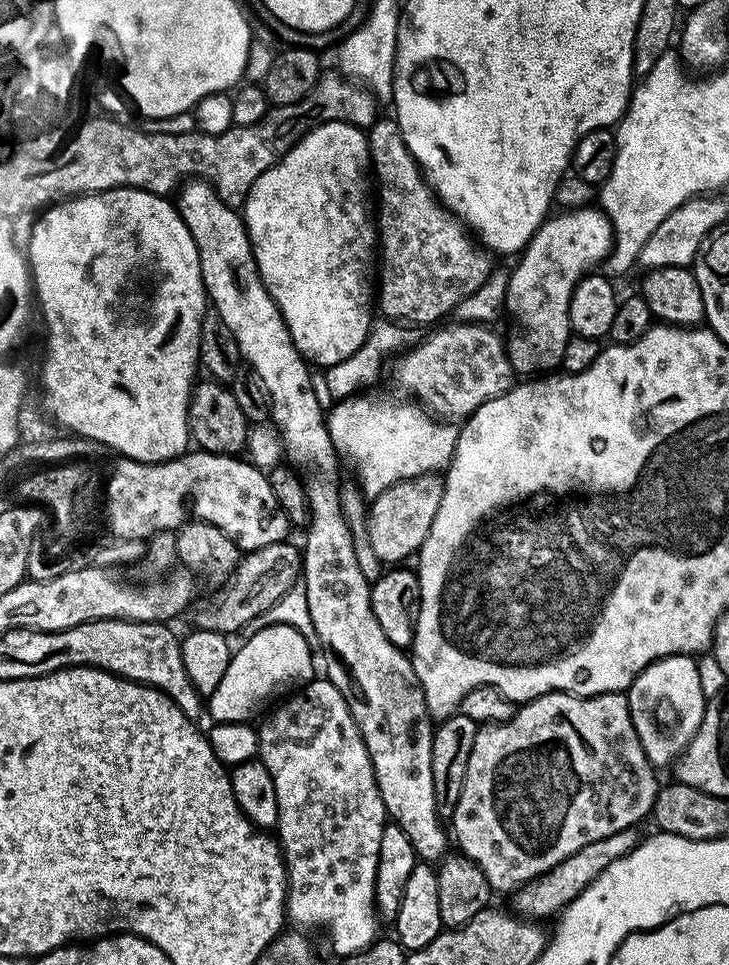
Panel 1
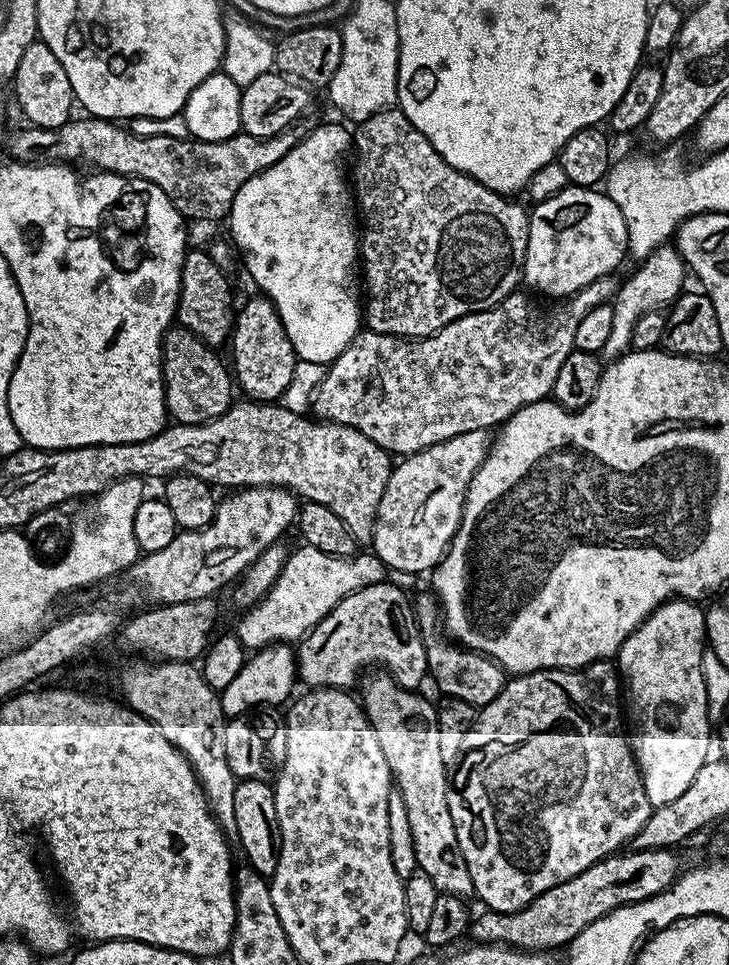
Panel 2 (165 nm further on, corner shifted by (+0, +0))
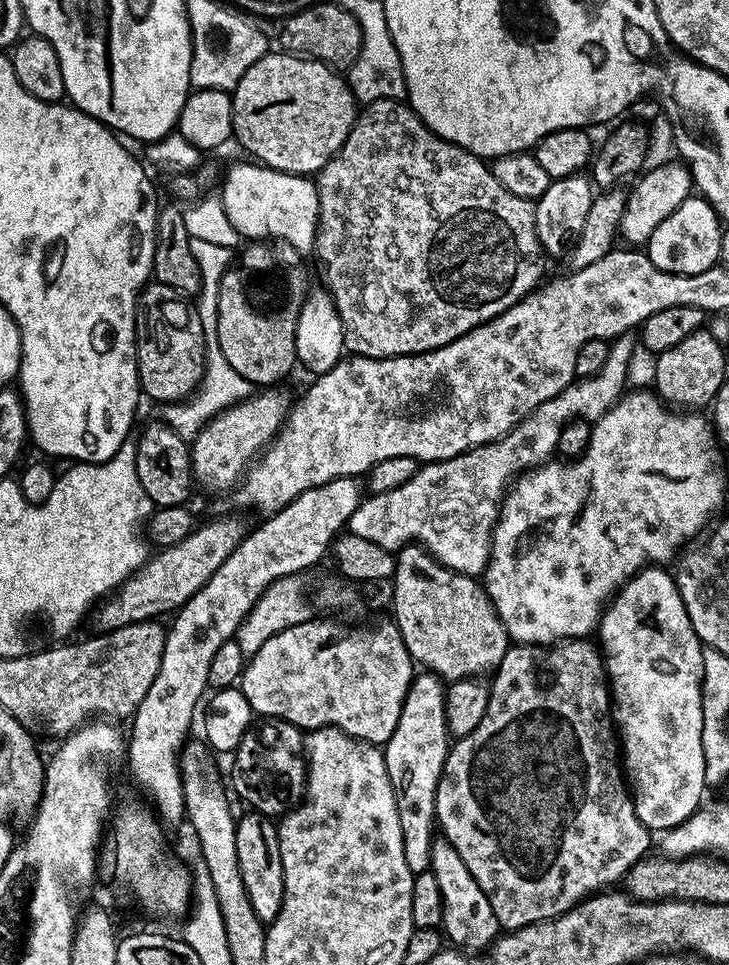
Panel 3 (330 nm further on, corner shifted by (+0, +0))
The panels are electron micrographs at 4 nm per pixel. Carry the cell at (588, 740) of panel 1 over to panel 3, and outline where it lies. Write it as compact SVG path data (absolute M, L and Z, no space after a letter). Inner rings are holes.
M572 640L567 642L560 642L557 648L553 646L512 646L505 651L504 655L500 657L498 661L498 667L500 669L496 672L496 677L490 680L490 691L488 694L488 705L486 706L486 714L482 718L482 722L478 722L478 726L470 734L459 737L449 747L448 756L444 759L444 769L440 775L440 781L436 787L436 822L441 832L443 839L450 842L450 846L454 846L454 850L461 856L462 862L466 862L466 870L470 870L470 874L474 874L474 882L478 882L478 886L482 886L482 890L486 894L486 898L490 902L490 910L494 910L496 920L499 922L501 929L515 930L518 928L525 928L531 924L537 924L543 920L552 920L555 916L562 915L563 912L569 912L569 910L575 905L580 903L581 900L593 895L597 890L607 889L615 882L623 881L624 877L628 875L630 869L632 869L640 860L649 855L651 846L653 847L654 840L650 835L650 829L640 821L638 814L634 810L634 802L630 795L629 785L626 783L625 773L622 771L622 764L616 761L616 744L618 748L618 740L614 735L614 728L608 725L608 688L604 685L604 664L600 661L600 656L587 644L584 640Z

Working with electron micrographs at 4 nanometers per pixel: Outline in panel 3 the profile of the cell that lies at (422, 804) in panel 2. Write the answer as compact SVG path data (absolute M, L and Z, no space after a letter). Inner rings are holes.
M433 839L430 870L434 874L434 878L438 878L438 890L442 890L443 935L451 943L453 940L456 943L453 945L456 946L491 945L497 939L501 926L496 920L494 910L490 910L490 902L486 898L482 886L478 886L478 882L474 882L474 874L470 874L470 870L466 870L466 862L462 862L461 856L454 850L454 846L450 846L448 840Z

